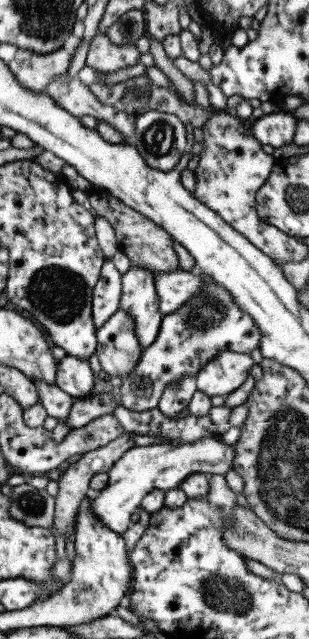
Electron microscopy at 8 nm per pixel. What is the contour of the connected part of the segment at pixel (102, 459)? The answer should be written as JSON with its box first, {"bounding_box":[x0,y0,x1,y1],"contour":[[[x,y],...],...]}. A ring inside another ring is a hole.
{"bounding_box":[53,431,134,538],"contour":[[[122,431],[120,436],[117,436],[114,440],[108,442],[100,448],[85,452],[81,454],[80,459],[71,465],[63,466],[63,474],[57,481],[58,491],[56,493],[54,501],[54,520],[53,525],[58,530],[62,538],[65,538],[66,534],[73,534],[74,521],[77,511],[77,506],[80,501],[87,498],[91,493],[89,488],[89,481],[93,475],[98,473],[107,473],[108,469],[112,467],[112,464],[120,458],[127,450],[134,447],[132,443],[132,436],[134,433],[127,433]]]}

